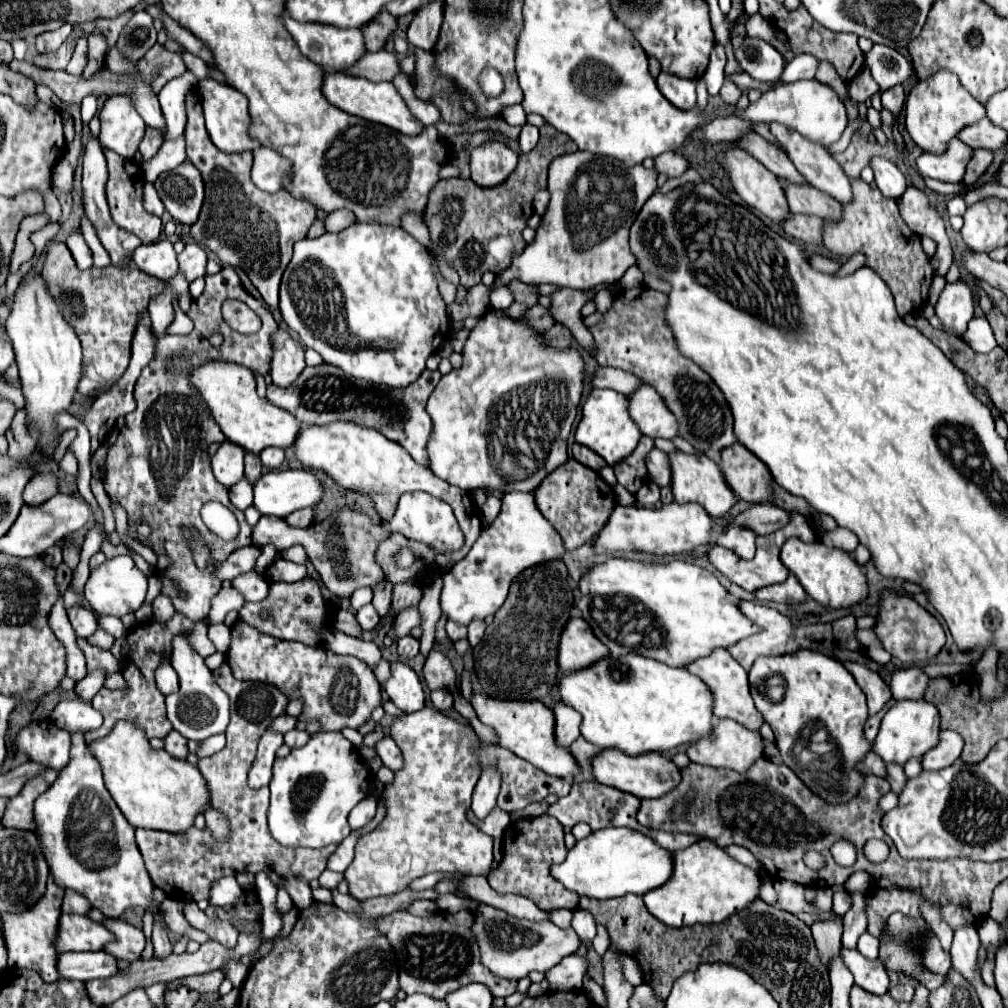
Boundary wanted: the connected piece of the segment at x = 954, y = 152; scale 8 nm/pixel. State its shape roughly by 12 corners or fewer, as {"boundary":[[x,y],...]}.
{"boundary":[[950,140],[944,154],[924,152],[918,172],[942,182],[962,182],[972,148]]}

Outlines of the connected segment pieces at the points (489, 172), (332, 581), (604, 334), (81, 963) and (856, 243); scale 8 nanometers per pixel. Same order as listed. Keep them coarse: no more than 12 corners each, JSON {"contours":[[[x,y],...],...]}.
{"contours":[[[502,142],[470,150],[472,180],[502,184],[518,154]],[[340,510],[308,528],[262,516],[252,544],[302,544],[336,596],[384,580],[388,524]],[[666,294],[616,296],[600,366],[654,386],[706,454],[738,442],[714,380],[680,354]],[[104,950],[58,956],[62,978],[88,982],[118,972]],[[862,180],[824,224],[838,258],[864,254],[900,316],[924,306],[930,258],[894,200]]]}

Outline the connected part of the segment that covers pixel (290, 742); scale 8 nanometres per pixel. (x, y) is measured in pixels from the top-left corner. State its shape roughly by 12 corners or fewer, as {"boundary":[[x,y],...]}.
{"boundary":[[296,730],[284,734],[284,744],[300,748],[310,740],[308,732]]}

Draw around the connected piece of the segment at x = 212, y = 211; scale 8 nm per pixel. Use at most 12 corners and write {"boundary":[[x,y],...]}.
{"boundary":[[188,96],[186,156],[206,184],[190,236],[276,310],[316,206],[258,190]]}

